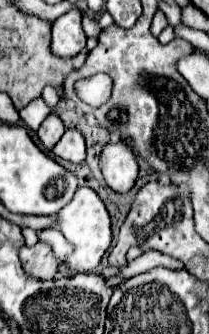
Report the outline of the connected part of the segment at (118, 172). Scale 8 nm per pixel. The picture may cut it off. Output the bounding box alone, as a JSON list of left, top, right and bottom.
[99,141,137,193]

